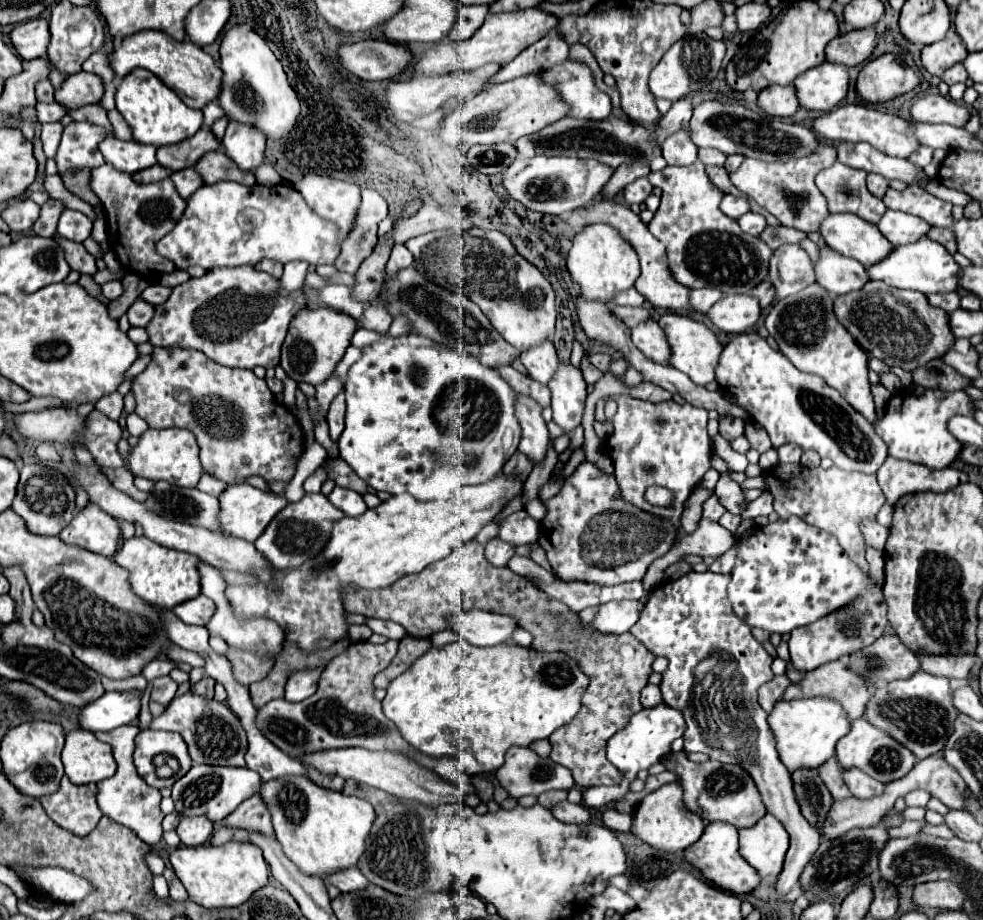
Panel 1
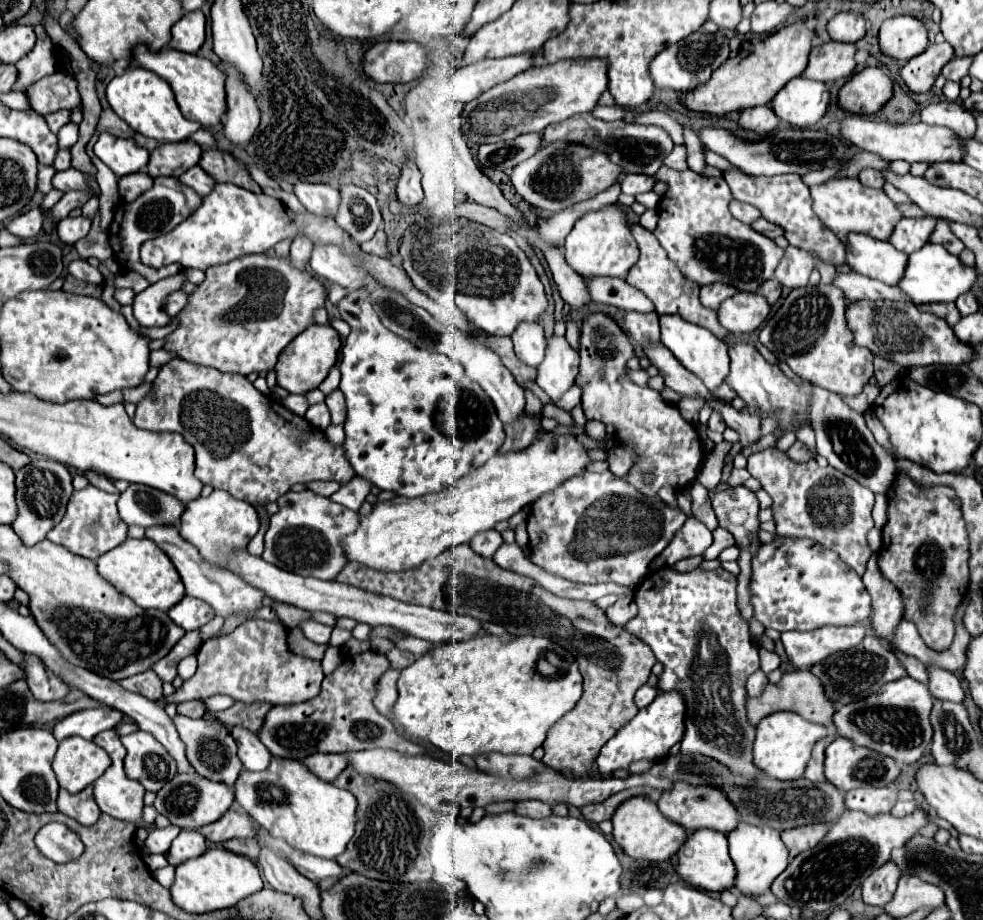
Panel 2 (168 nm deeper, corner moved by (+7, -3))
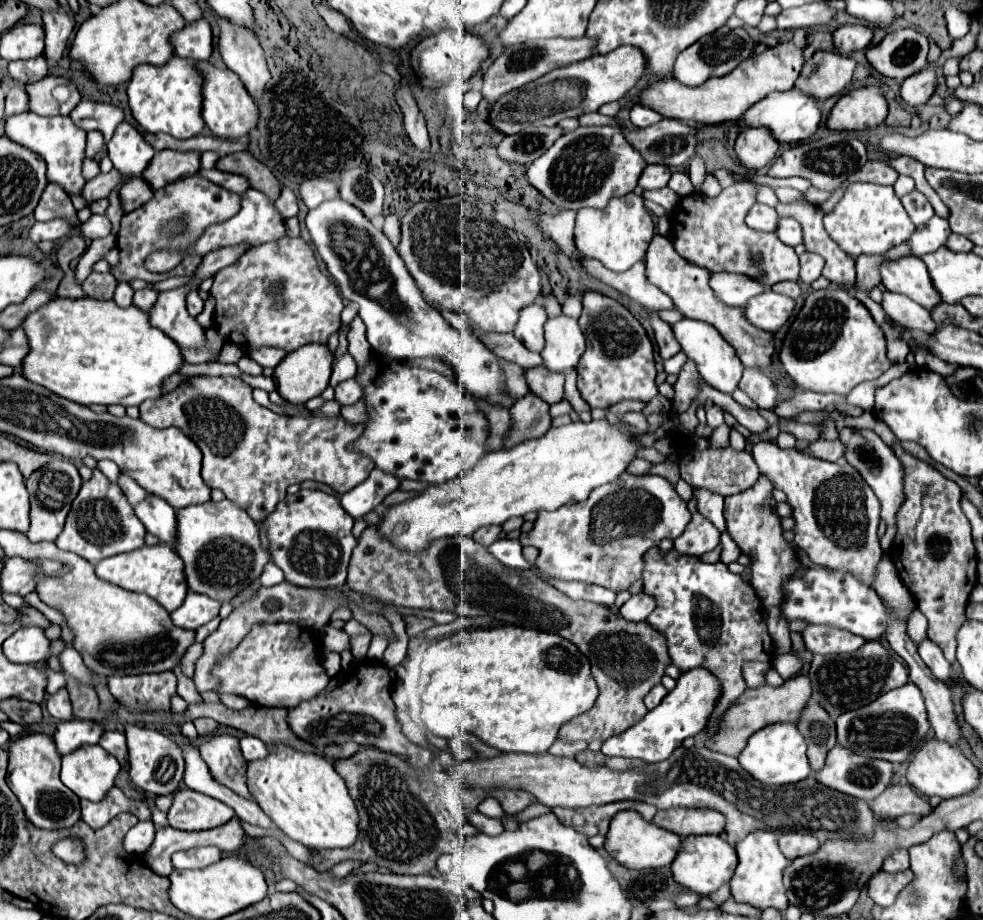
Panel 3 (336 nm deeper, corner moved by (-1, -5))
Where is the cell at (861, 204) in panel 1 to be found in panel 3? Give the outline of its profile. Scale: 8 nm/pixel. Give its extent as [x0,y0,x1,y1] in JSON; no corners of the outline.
[824,182,916,258]

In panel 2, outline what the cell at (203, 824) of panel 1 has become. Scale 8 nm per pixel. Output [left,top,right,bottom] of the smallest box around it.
[168,830,208,866]

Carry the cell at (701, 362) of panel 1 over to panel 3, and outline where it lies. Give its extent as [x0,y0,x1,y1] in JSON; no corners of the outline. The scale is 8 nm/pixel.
[672,318,742,394]

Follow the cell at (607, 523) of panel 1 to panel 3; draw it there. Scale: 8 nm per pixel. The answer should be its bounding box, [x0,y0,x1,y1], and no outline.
[520,472,690,592]

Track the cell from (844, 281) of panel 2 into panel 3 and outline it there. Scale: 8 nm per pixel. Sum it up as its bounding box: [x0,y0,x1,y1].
[882,290,938,332]

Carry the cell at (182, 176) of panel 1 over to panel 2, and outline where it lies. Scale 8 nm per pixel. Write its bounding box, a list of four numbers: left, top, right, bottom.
[180,166,216,196]

